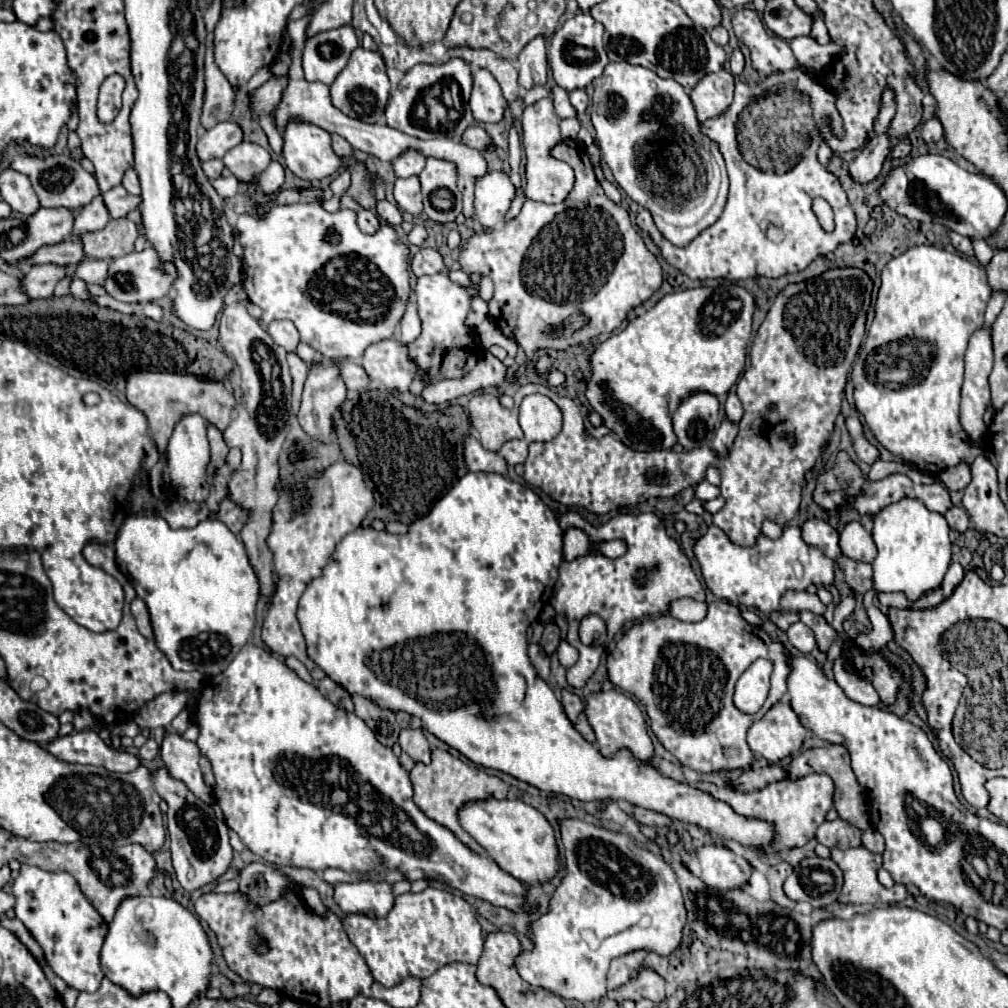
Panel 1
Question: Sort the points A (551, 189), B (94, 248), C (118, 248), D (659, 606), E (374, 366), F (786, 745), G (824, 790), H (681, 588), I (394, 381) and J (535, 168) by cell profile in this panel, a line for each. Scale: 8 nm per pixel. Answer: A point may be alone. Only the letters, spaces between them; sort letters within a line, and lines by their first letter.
A J
B C
D H
E I
F
G

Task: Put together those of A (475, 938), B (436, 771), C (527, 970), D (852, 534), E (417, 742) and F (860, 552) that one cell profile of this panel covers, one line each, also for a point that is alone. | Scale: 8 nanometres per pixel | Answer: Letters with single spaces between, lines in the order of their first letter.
A
B
C
D F
E

